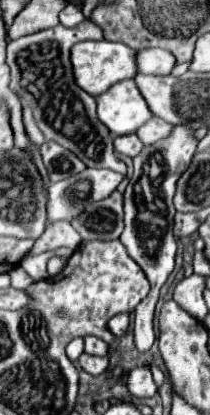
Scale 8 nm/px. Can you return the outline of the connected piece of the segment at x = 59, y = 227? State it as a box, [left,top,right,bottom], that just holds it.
[29,221,81,255]

